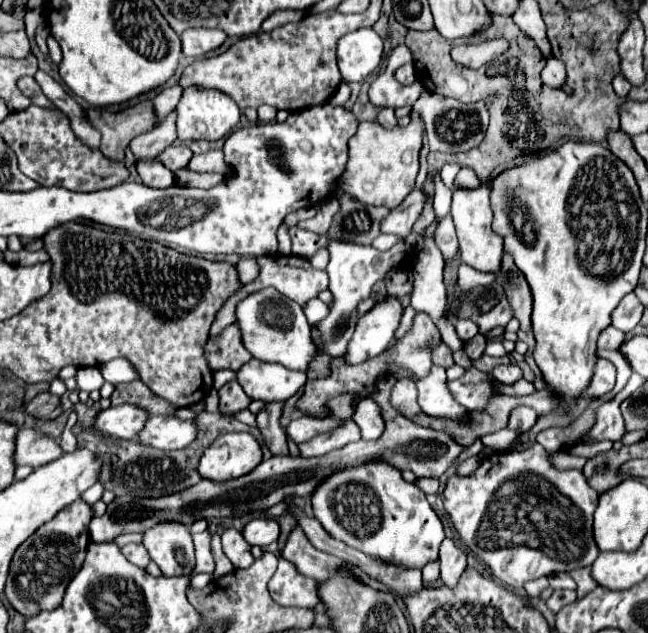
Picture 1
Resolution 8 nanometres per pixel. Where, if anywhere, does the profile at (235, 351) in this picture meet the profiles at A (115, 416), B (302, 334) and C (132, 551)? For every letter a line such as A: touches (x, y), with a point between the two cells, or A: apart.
A: apart
B: touches (242, 342)
C: apart

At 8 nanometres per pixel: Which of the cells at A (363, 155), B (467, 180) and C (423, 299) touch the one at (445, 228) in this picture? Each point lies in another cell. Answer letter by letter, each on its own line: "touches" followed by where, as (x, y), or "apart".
A: apart
B: apart
C: touches (438, 247)

